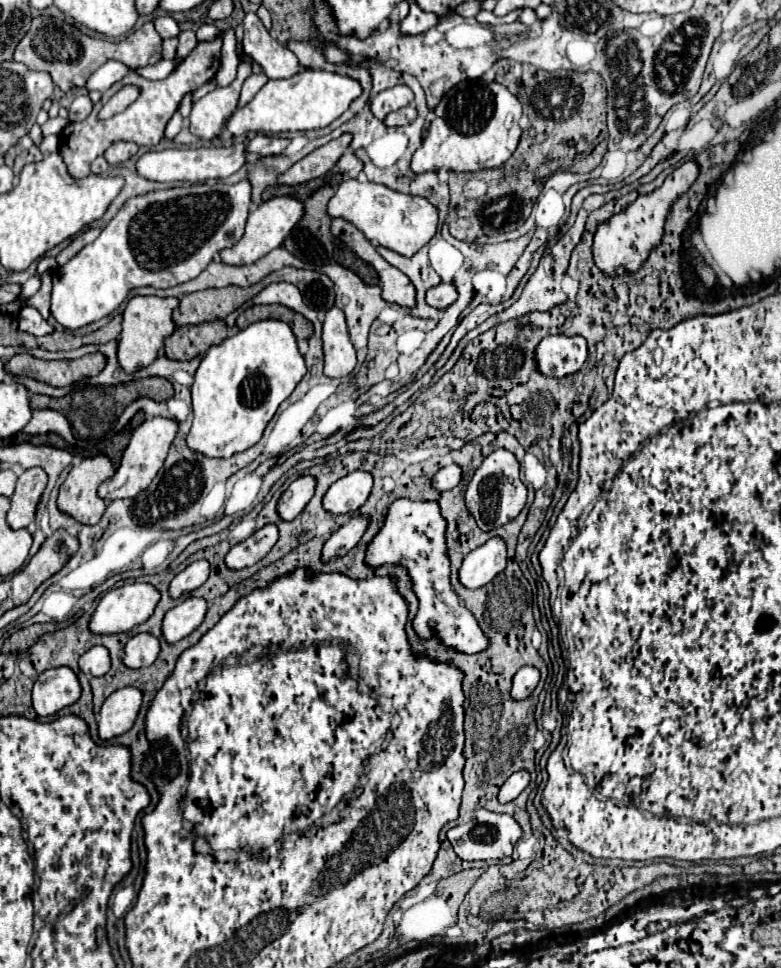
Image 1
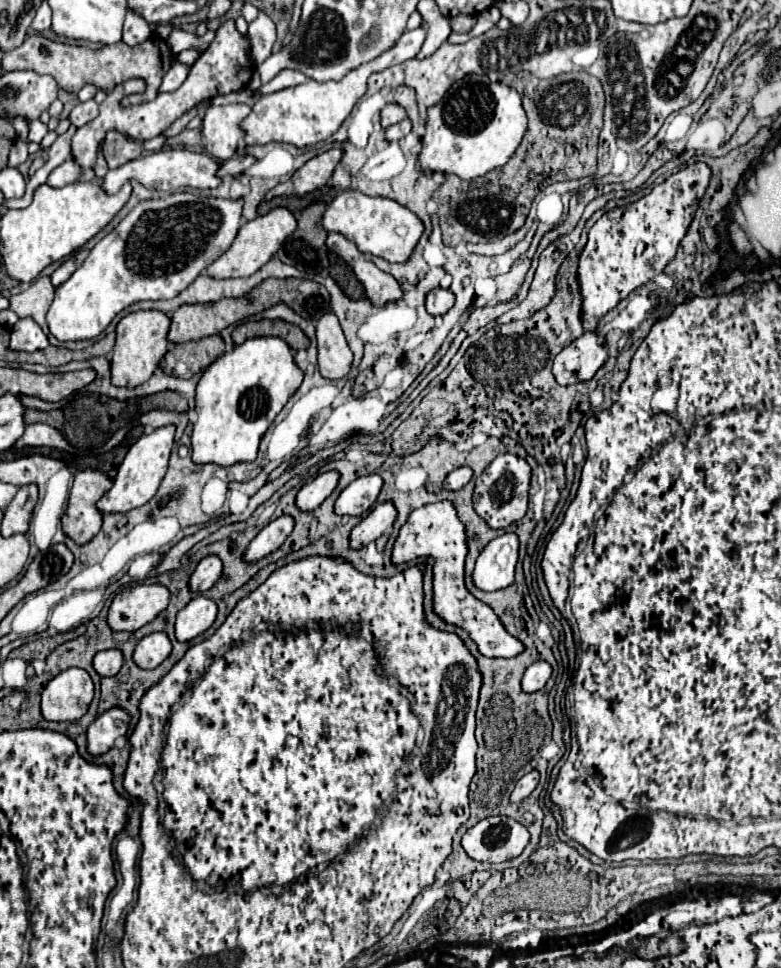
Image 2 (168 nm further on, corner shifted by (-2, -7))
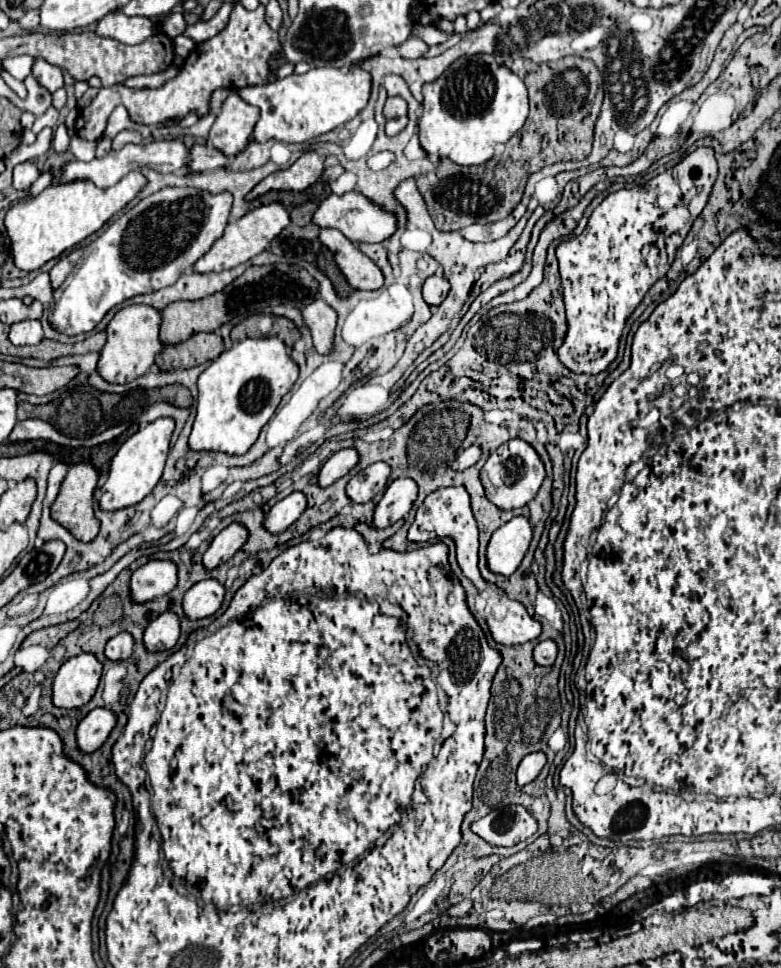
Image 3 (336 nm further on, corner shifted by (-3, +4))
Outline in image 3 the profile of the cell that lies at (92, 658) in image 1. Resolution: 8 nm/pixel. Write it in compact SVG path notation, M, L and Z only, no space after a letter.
M119 633L111 637L105 645L105 657L109 661L125 661L133 651L133 637L129 633Z

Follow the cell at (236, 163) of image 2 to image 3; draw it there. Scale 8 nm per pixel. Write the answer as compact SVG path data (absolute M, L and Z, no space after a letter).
M193 145L191 147L191 163L189 167L193 171L209 171L217 167L227 165L227 155L223 155L219 149L209 147L209 145Z

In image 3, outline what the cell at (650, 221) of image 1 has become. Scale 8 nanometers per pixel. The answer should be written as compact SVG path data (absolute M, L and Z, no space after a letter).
M701 147L689 153L673 169L667 169L645 185L639 185L629 191L621 189L605 197L603 203L591 213L585 231L577 239L569 239L557 247L559 273L563 281L563 297L569 323L567 337L559 347L559 361L569 371L597 375L605 371L607 365L617 357L619 337L627 317L643 301L643 295L649 291L649 287L669 271L675 257L675 249L683 243L695 217L703 211L715 177L717 161L713 149Z

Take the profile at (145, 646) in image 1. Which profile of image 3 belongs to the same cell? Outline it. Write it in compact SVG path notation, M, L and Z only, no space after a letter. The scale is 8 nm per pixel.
M165 611L155 621L151 621L143 635L143 643L149 653L167 651L175 647L177 639L179 639L179 619L171 611Z

